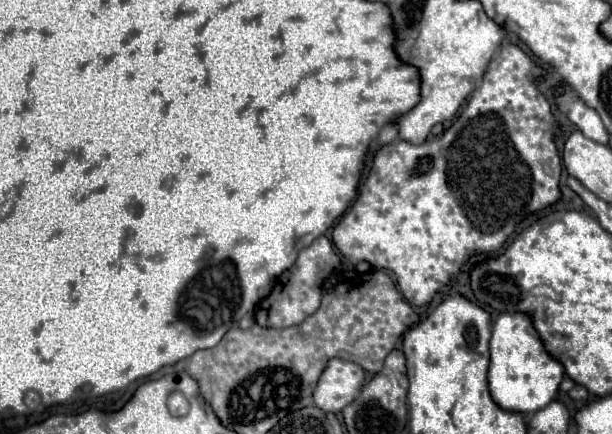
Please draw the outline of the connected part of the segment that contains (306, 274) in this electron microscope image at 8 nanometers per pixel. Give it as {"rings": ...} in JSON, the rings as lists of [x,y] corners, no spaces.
{"rings":[[[324,235],[318,237],[312,245],[304,247],[298,253],[296,263],[284,275],[280,275],[272,293],[264,301],[264,303],[268,303],[266,305],[268,307],[266,327],[280,329],[280,327],[300,325],[300,319],[306,319],[312,313],[316,313],[316,309],[320,307],[320,299],[322,299],[324,279],[330,275],[330,271],[340,271],[340,269],[342,269],[342,259],[338,257],[332,243]]]}

